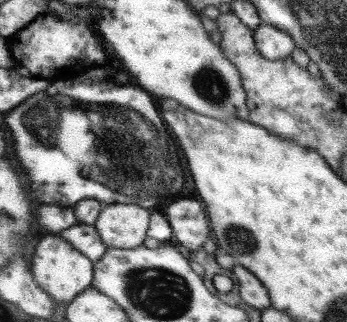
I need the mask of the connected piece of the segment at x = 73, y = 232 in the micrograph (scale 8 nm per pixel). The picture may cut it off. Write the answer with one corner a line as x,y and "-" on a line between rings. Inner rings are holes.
74,224
59,233
76,251
85,255
92,263
99,260
107,250
93,225

